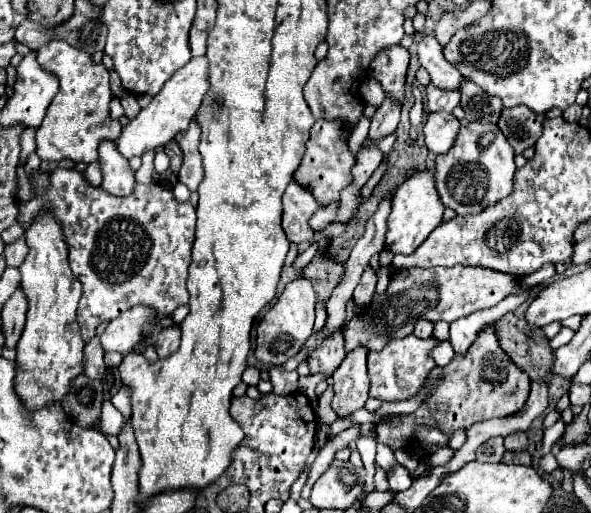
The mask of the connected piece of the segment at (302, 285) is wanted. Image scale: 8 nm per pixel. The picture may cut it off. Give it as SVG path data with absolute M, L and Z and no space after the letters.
M298 276L294 282L290 282L284 288L284 292L270 306L270 310L262 316L256 330L254 356L262 364L274 364L274 366L280 366L288 358L292 358L304 346L304 340L308 340L308 336L312 334L314 306L316 306L316 294L312 290L312 284L306 278Z

